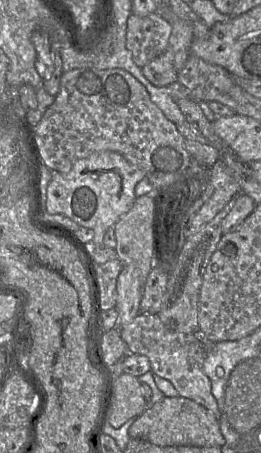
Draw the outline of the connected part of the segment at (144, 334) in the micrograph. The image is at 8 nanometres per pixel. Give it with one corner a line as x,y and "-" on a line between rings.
142,314
126,326
120,326
120,336
128,346
128,352
148,357
151,371
170,381
179,396
195,401
218,418
220,412
211,392
211,381
203,372
206,342
199,334
184,334
167,329
157,314

